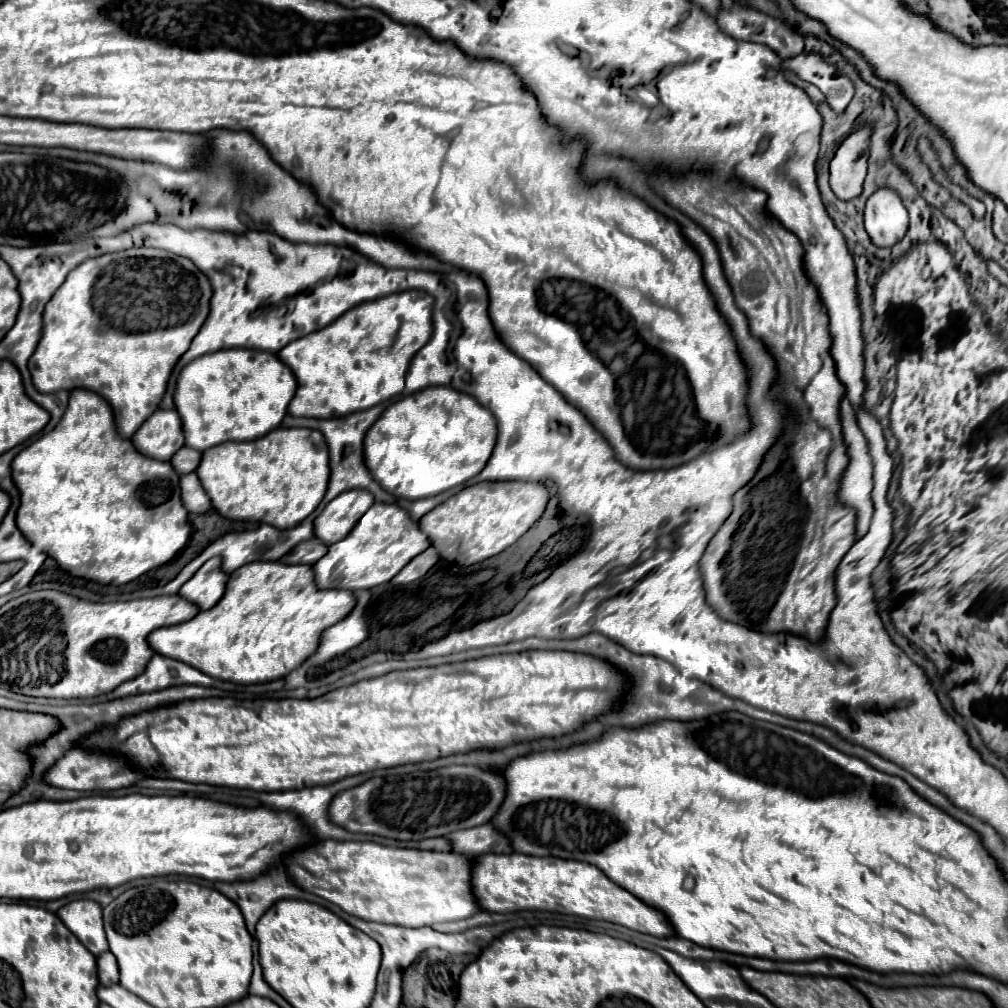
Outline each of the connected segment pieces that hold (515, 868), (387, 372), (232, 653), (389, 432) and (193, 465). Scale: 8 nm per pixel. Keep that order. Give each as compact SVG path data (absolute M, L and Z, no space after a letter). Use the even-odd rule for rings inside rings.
M518 852L510 856L484 854L474 864L472 888L480 908L488 912L548 910L560 914L574 914L582 918L608 920L658 938L674 936L674 928L668 924L666 916L660 910L644 904L634 894L614 884L600 868L580 860L562 860L550 856L538 858Z
M424 290L390 294L378 300L362 302L344 312L330 326L290 342L286 348L282 348L282 352L278 352L278 356L282 356L282 360L286 360L286 364L290 364L290 368L294 368L294 374L298 376L298 392L294 394L288 412L292 416L304 418L346 416L358 410L372 408L396 394L402 394L404 376L410 360L432 336L432 306L434 298Z
M250 562L230 574L222 600L204 612L198 612L192 620L154 630L148 636L148 644L154 652L162 652L184 664L192 664L200 672L218 680L236 684L264 684L288 676L306 658L310 658L318 646L322 634L344 620L356 606L354 592L346 590L320 590L314 582L312 566L282 564L282 562Z
M432 386L394 402L366 434L366 466L396 498L430 498L446 492L486 466L496 444L496 420L466 392Z
M184 446L184 448L180 448L180 450L174 454L174 460L170 460L170 464L172 464L174 470L182 476L182 474L194 472L194 470L198 468L200 460L202 460L202 452Z

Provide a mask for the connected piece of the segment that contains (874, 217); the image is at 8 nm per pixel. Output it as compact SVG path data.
M878 188L864 208L864 228L870 240L882 248L894 246L908 230L908 212L892 188Z

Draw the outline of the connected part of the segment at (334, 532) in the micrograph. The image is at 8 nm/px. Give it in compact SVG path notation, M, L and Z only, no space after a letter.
M350 490L336 496L314 522L314 536L326 546L340 542L374 504L368 490Z

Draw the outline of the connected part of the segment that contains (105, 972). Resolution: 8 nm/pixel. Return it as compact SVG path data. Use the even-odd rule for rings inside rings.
M104 952L102 956L98 956L98 980L102 986L114 986L118 984L118 964L112 952Z

